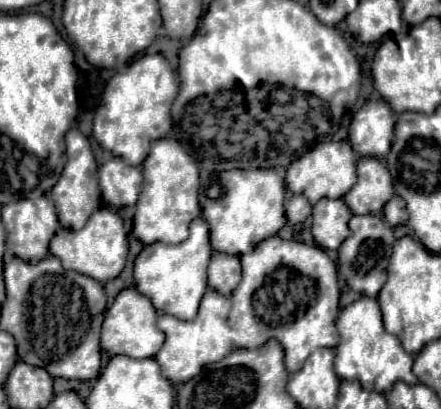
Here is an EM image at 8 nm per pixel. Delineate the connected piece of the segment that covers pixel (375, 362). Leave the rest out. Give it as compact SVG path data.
M361 297L355 303L341 309L337 319L339 345L335 347L335 371L339 379L359 381L367 391L389 393L393 383L417 383L413 375L413 357L401 347L401 341L395 335L389 335L383 327L381 307L373 297Z

